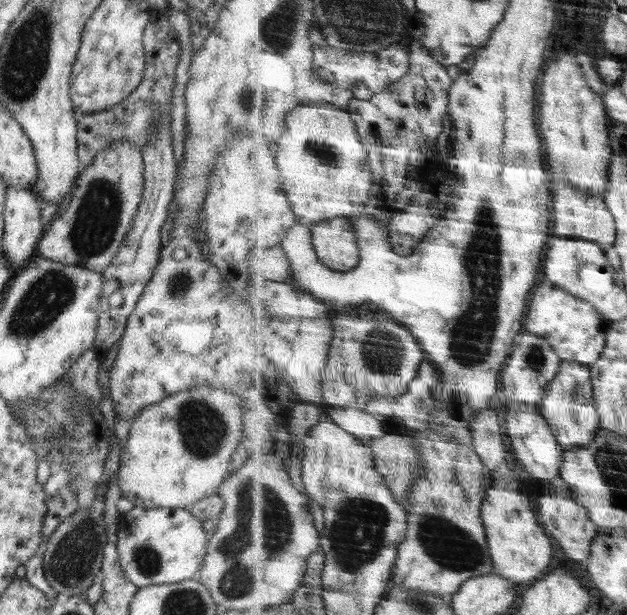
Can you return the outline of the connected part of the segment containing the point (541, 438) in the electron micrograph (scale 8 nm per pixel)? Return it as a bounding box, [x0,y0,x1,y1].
[507,410,567,480]

